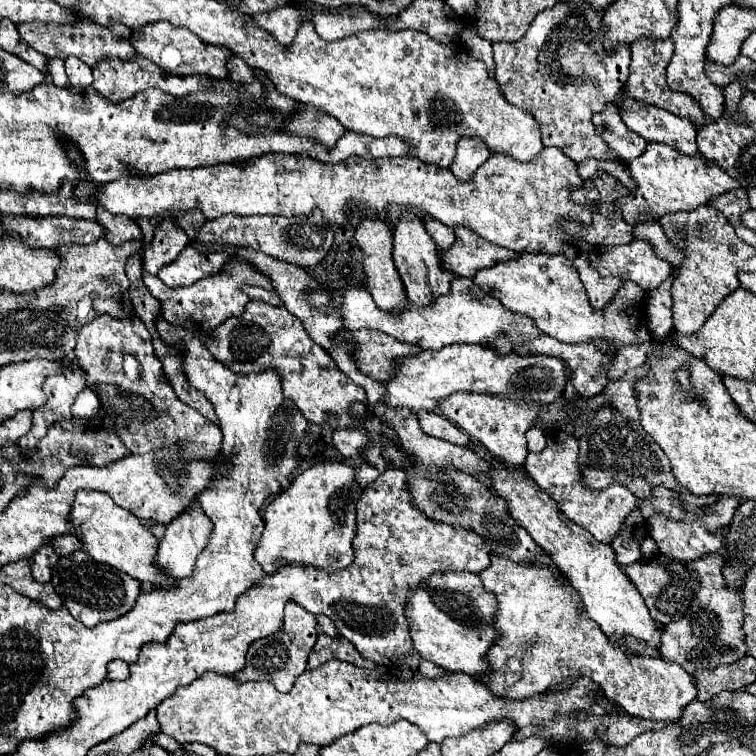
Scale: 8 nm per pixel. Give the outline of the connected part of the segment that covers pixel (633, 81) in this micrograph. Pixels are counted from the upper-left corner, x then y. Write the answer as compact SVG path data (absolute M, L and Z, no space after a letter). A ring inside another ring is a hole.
M637 41L631 45L631 75L625 83L625 97L631 97L633 101L643 101L649 105L655 105L659 109L665 109L677 117L683 119L691 119L695 123L699 123L701 119L705 119L705 113L701 109L701 105L687 93L679 93L673 91L667 81L665 81L665 69L671 61L673 55L673 41Z

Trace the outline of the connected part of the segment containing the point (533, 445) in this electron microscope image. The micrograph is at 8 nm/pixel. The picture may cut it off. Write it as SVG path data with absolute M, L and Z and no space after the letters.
M541 429L527 431L527 445L529 445L529 451L543 451L545 449L545 433Z

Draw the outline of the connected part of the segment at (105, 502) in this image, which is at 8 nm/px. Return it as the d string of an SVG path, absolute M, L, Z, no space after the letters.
M79 489L71 509L71 521L79 529L79 539L83 541L85 551L91 553L95 561L111 565L141 583L153 583L155 587L163 589L173 589L177 585L173 577L167 577L155 569L155 553L159 549L159 541L151 529L143 525L141 519L137 519L133 513L127 513L127 509L115 505L107 493Z

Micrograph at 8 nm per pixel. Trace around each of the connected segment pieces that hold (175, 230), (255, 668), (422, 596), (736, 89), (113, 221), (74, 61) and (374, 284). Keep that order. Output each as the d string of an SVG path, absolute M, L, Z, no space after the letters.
M171 217L163 219L159 225L157 225L157 231L155 231L155 237L153 241L147 245L145 253L143 253L143 269L147 269L149 273L157 275L157 271L171 263L179 253L181 249L189 243L189 237L187 233L183 233L175 221Z
M289 601L285 605L285 621L283 629L279 633L273 633L271 637L263 637L251 643L247 651L247 663L245 669L241 669L235 679L237 681L269 681L279 691L289 691L295 683L295 679L307 669L307 657L315 645L317 639L317 621L313 613L307 613L303 607Z
M467 571L433 573L411 593L411 599L405 601L405 617L409 621L413 645L421 653L421 657L453 673L461 671L473 677L487 673L483 655L497 635L493 627L497 601L493 593L485 591L479 575Z
M729 83L729 85L725 87L725 103L727 103L727 109L729 109L729 111L735 111L735 105L737 105L737 101L741 99L743 93L745 93L745 91L743 91L743 87L741 87L739 83Z
M97 209L97 221L107 229L105 239L111 245L123 245L127 241L143 241L143 233L135 221L129 221L129 217L115 217L107 213L105 209Z
M67 57L65 59L65 67L67 67L67 77L71 81L73 87L89 87L91 81L93 81L93 75L91 75L91 69L87 63L83 63L81 59L77 57Z
M367 219L357 227L355 239L357 239L357 245L361 247L361 251L365 255L363 257L363 269L365 269L365 277L367 277L367 287L369 287L377 307L381 307L385 311L401 311L407 303L407 297L405 297L403 281L401 281L397 267L393 263L393 257L391 257L391 229L383 221Z

